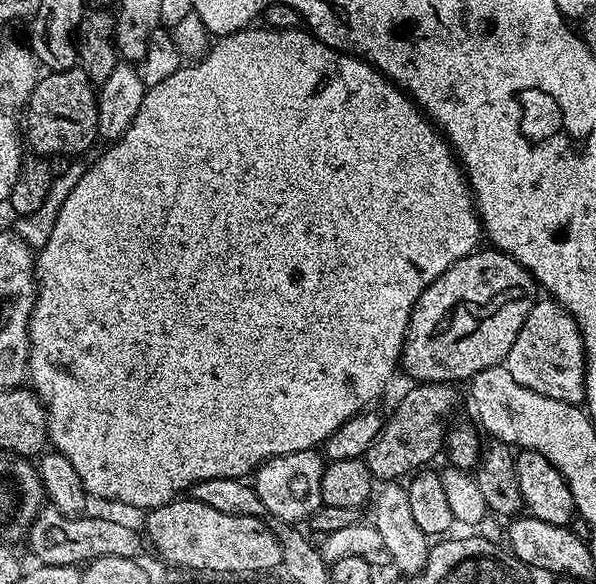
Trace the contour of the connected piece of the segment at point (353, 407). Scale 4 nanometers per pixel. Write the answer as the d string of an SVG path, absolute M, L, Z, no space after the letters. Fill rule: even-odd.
M246 28L246 29L243 29L243 30L236 30L236 32L234 32L234 34L227 34L227 35L224 35L224 36L221 36L221 37L218 37L218 38L217 38L217 39L216 39L216 41L214 41L214 42L213 42L213 43L212 43L212 45L210 45L210 46L209 46L209 48L208 48L208 51L207 51L207 53L206 53L206 54L205 54L205 55L204 55L204 56L201 56L201 57L198 57L198 58L197 58L197 59L196 59L196 60L193 60L193 61L190 61L190 62L189 62L189 63L188 63L188 64L183 64L183 65L181 65L181 67L179 67L179 68L178 68L178 70L176 70L176 71L175 71L175 73L173 73L173 75L172 75L172 76L171 76L171 77L170 77L170 78L169 78L169 79L167 79L167 80L163 80L163 84L155 84L155 85L154 85L154 86L151 86L151 87L148 87L148 89L146 89L146 91L145 91L145 95L144 95L144 96L143 96L143 104L139 104L139 112L135 112L135 120L131 120L131 128L127 128L127 132L126 132L126 133L125 133L125 135L124 135L124 136L122 136L122 137L121 137L121 138L120 138L120 139L119 139L119 140L118 140L118 142L114 142L114 143L112 143L112 145L110 145L110 146L109 146L109 147L108 147L108 149L109 149L109 151L107 151L107 152L106 152L106 154L105 154L105 155L103 155L103 156L102 156L102 158L101 158L101 159L99 159L99 160L98 160L98 162L97 162L97 160L96 160L96 161L94 161L94 162L93 162L93 163L92 163L92 165L90 165L90 167L89 167L89 170L88 170L88 171L87 171L87 172L86 172L86 174L85 174L85 175L84 175L84 176L83 176L83 178L82 178L82 179L81 179L81 180L79 180L79 184L77 184L77 185L76 185L76 186L75 186L75 188L74 188L74 191L73 191L73 192L71 192L71 194L70 194L70 195L69 195L69 197L67 197L67 200L65 200L65 201L64 201L64 203L63 203L63 206L62 206L62 207L60 207L60 208L59 208L59 210L58 210L58 218L57 218L57 219L56 219L56 220L55 220L55 221L54 221L54 228L53 228L53 229L51 229L51 236L50 236L50 239L49 239L49 240L47 240L47 242L46 242L46 244L45 244L45 246L44 246L44 247L42 247L42 248L41 248L41 249L40 249L40 250L39 250L39 253L38 253L38 254L37 254L37 255L36 255L36 258L35 258L35 281L36 281L36 284L37 284L37 299L36 299L36 300L35 300L35 304L34 304L34 305L33 305L33 311L32 311L32 312L31 312L31 316L30 316L30 317L29 317L29 373L28 373L28 375L27 375L27 378L28 378L28 381L29 381L29 382L30 382L30 383L31 383L31 382L32 382L32 381L33 381L33 383L31 383L31 386L32 386L32 389L33 389L33 390L34 390L34 391L35 391L35 393L36 393L36 395L37 395L37 397L38 397L38 398L40 398L40 399L41 399L41 403L43 403L43 404L44 404L44 405L45 405L45 411L47 411L47 413L48 413L48 414L49 414L49 442L50 442L50 443L51 443L51 446L52 446L52 449L53 449L53 450L54 450L54 451L56 451L56 453L59 453L59 454L62 454L62 455L63 455L63 456L67 456L67 460L71 460L71 464L72 464L72 465L73 465L73 467L74 467L74 468L75 468L75 472L79 472L79 480L80 480L80 481L81 481L81 483L82 483L82 484L83 484L83 488L84 488L84 489L85 489L85 492L86 492L86 495L89 495L89 496L92 496L92 497L93 497L93 494L94 494L94 496L95 496L95 497L97 497L97 498L106 498L106 500L107 500L107 501L109 501L109 502L117 502L117 501L121 501L121 502L122 502L122 504L123 504L123 505L125 505L125 506L134 506L134 508L135 508L135 509L137 509L137 510L141 510L141 511L140 511L140 512L148 512L148 511L151 511L151 510L153 510L153 509L154 509L154 508L156 508L156 507L157 507L157 506L166 506L166 505L167 505L167 504L168 504L168 503L169 503L169 502L171 502L171 501L174 501L174 499L176 499L176 498L177 498L177 497L178 497L178 496L181 496L181 495L184 495L184 494L185 494L185 493L186 493L186 491L188 491L188 489L189 489L189 487L190 487L190 486L193 486L193 485L195 485L195 484L196 484L196 483L197 483L197 482L198 482L198 481L199 481L199 480L211 480L211 479L212 479L212 478L239 478L239 479L244 479L244 478L245 478L245 477L246 477L246 476L249 476L249 475L252 475L252 474L253 474L253 473L254 473L254 471L256 471L256 469L257 469L257 467L258 467L258 466L260 466L260 465L261 465L261 463L262 463L262 462L264 462L264 461L265 461L265 459L266 459L266 458L274 458L274 457L275 457L275 456L279 456L279 455L280 455L280 454L290 454L290 453L291 453L291 452L299 452L299 451L300 451L300 450L311 450L311 449L314 449L314 448L317 448L317 447L320 447L320 446L321 446L321 445L322 445L322 444L324 444L324 442L326 442L326 440L327 440L327 439L328 439L328 438L329 438L329 437L330 437L330 436L331 436L331 432L335 432L335 431L336 431L336 430L338 430L338 428L340 428L340 427L341 427L341 426L342 426L342 425L343 425L343 423L344 423L344 422L346 422L346 420L348 420L348 418L354 418L354 416L355 416L355 415L357 415L357 414L360 414L360 413L361 413L361 411L362 411L362 410L364 410L364 409L366 409L366 408L369 408L369 407L372 407L372 406L373 406L373 405L374 405L374 403L373 403L373 401L375 401L375 400L376 400L376 398L377 398L377 397L379 397L379 396L380 396L380 394L381 394L381 393L383 393L383 392L384 392L384 390L385 390L385 385L387 385L387 384L388 384L388 382L389 382L389 377L391 377L391 376L392 376L392 374L393 374L393 369L394 369L394 370L395 370L395 371L396 371L396 370L397 370L397 369L398 369L398 366L399 366L399 363L400 363L400 360L401 360L401 349L402 349L402 348L403 348L403 344L404 344L404 343L405 343L405 333L406 333L406 332L407 332L407 331L408 331L408 330L409 330L409 318L410 318L410 316L411 316L411 315L413 315L413 308L414 308L414 306L416 306L416 305L418 305L418 303L420 303L420 300L421 300L421 295L422 295L422 294L424 294L424 293L425 293L425 289L426 289L426 288L428 288L428 286L429 286L429 285L430 285L430 284L432 284L432 283L433 283L433 281L434 281L434 280L435 280L435 279L437 279L437 278L438 278L438 277L439 277L439 276L443 276L443 272L447 272L447 271L448 271L448 270L449 270L449 269L451 269L451 267L452 267L452 266L453 266L453 265L455 265L455 263L456 263L456 262L457 262L457 261L459 261L459 259L460 259L460 258L462 258L462 257L463 257L463 256L467 256L467 255L468 255L468 254L472 254L472 253L474 253L474 251L476 251L476 250L477 250L477 249L478 249L478 246L479 246L479 243L477 243L477 241L479 241L479 240L480 240L480 241L482 241L482 238L483 238L483 227L482 227L482 225L481 225L481 219L480 219L480 218L478 218L478 216L477 216L477 212L476 212L476 209L475 209L475 203L474 203L474 200L473 200L473 195L472 195L472 193L471 193L471 191L470 191L470 188L469 188L469 183L468 183L468 182L466 182L466 181L465 181L465 176L464 176L464 173L463 173L463 171L462 171L462 169L461 169L461 167L460 167L460 165L459 165L459 163L458 163L458 161L457 161L457 155L456 155L456 154L454 154L454 153L453 153L453 147L452 147L452 146L450 146L450 145L449 145L449 143L448 143L448 142L446 142L446 141L445 141L445 135L444 135L444 134L442 134L442 133L441 133L441 131L440 131L440 130L438 130L438 129L437 129L437 127L436 127L436 126L434 126L434 125L433 125L433 123L432 123L432 122L430 122L430 121L429 121L429 119L428 119L428 118L426 118L426 117L425 117L425 115L424 115L424 113L423 113L423 111L422 111L422 109L421 109L421 107L420 107L420 106L418 106L418 105L417 105L417 103L416 103L416 102L414 102L414 101L413 101L413 99L412 99L412 98L410 98L410 97L409 97L409 95L408 95L408 94L406 94L406 93L405 93L405 91L403 91L403 90L401 90L401 89L400 89L400 88L398 88L398 87L397 87L397 86L396 86L396 85L395 85L395 83L394 83L394 82L390 82L390 81L389 81L389 79L388 79L388 78L386 78L386 77L385 77L385 75L384 75L384 74L382 74L382 73L381 73L381 71L379 71L379 70L377 70L377 69L376 69L376 68L374 68L374 66L371 66L371 65L369 65L369 63L368 63L368 62L366 62L366 61L365 61L365 59L363 59L363 58L359 58L359 57L356 57L356 56L354 56L354 55L351 55L351 54L342 54L342 53L341 53L341 51L340 51L340 50L332 50L332 48L330 48L330 46L328 46L328 45L327 45L327 44L323 44L323 43L322 43L322 42L320 42L320 41L319 41L319 39L317 39L317 37L316 37L316 36L314 36L314 35L313 35L313 34L312 34L312 32L310 32L310 31L309 31L309 30L308 30L308 29L305 29L305 28L298 28L298 29L295 29L295 30L274 30L274 29L272 29L272 28L260 28L260 29L261 29L261 30L253 30L253 29L254 29L254 28Z

